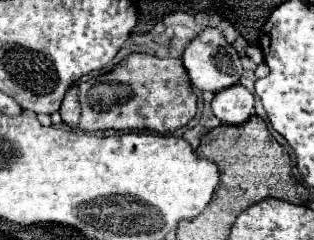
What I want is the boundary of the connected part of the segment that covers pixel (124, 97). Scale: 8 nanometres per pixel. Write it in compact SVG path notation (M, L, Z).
M128 54L110 72L74 84L60 108L70 128L94 130L154 130L160 134L186 126L196 114L196 94L180 60L150 54Z

